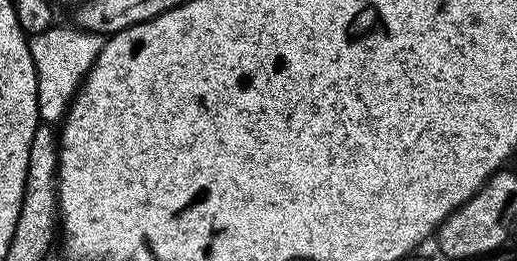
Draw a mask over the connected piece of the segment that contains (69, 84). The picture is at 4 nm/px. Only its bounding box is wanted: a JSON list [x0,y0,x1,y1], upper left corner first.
[27,25,104,124]

